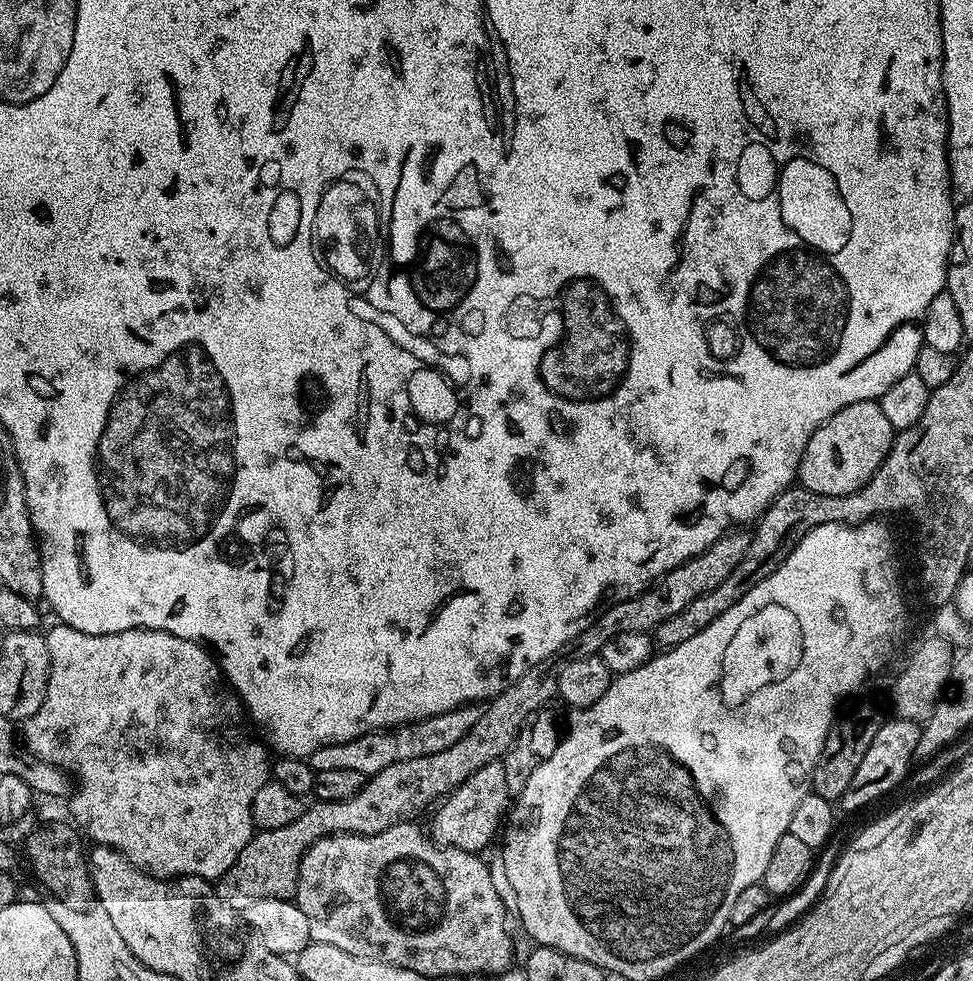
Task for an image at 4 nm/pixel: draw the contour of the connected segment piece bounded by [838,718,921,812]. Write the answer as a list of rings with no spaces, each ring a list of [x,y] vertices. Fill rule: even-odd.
[[[885,719],[884,725],[874,734],[874,742],[870,742],[866,755],[862,758],[850,786],[846,786],[846,794],[842,794],[838,804],[841,809],[848,812],[856,812],[867,804],[883,798],[887,792],[892,792],[908,776],[912,764],[916,760],[916,751],[920,741],[920,724],[909,720]]]

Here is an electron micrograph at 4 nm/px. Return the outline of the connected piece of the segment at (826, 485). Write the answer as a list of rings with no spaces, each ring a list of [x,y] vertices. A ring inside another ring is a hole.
[[[863,400],[847,404],[842,410],[833,414],[810,438],[804,457],[800,460],[799,483],[814,494],[830,494],[831,496],[854,494],[872,481],[872,475],[880,469],[882,462],[888,456],[893,439],[894,430],[886,414],[882,414],[882,406],[879,402]]]

